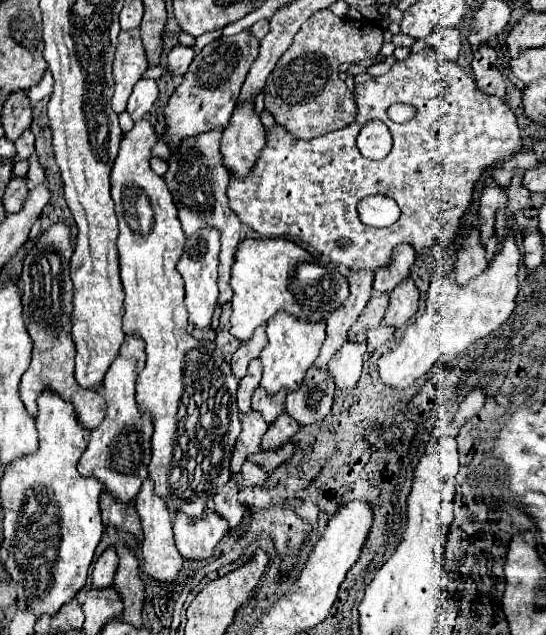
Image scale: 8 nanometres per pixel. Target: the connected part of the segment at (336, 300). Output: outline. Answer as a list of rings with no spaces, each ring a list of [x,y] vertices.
[[[244,239],[238,243],[234,253],[232,277],[230,285],[234,289],[232,297],[232,315],[230,315],[230,333],[242,341],[248,341],[254,327],[266,323],[276,311],[288,311],[300,319],[316,321],[324,319],[332,307],[338,307],[348,297],[348,283],[346,277],[340,275],[334,267],[326,279],[322,279],[314,287],[306,287],[302,291],[290,289],[290,273],[296,269],[298,263],[312,261],[310,253],[300,245],[288,239]]]

